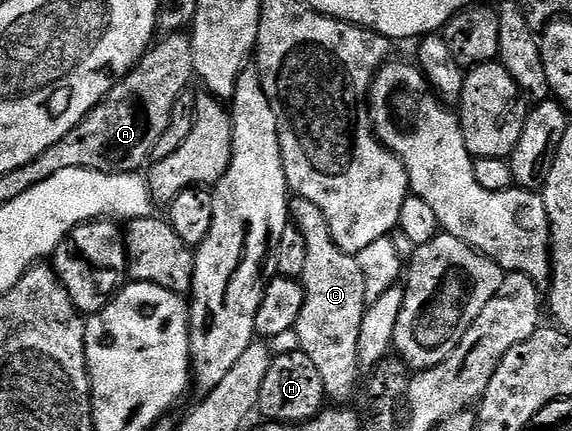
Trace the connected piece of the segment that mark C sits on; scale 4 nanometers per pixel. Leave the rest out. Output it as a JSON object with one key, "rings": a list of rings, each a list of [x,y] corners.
{"rings":[[[295,197],[290,203],[290,212],[293,225],[303,234],[307,245],[304,270],[300,277],[302,307],[293,328],[293,333],[298,334],[296,346],[306,353],[312,364],[316,364],[316,372],[320,372],[320,380],[324,380],[327,399],[346,398],[353,392],[354,385],[356,390],[360,382],[358,341],[364,305],[367,303],[365,276],[357,257],[341,250],[336,240],[332,240],[328,220],[324,220],[324,212],[320,212],[316,204]]]}

